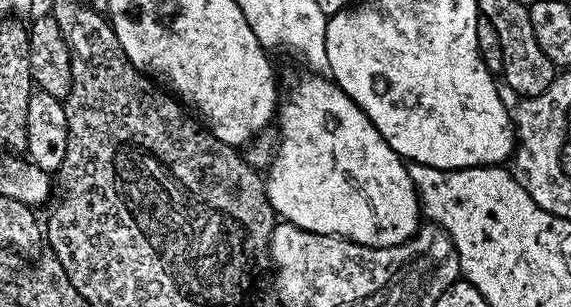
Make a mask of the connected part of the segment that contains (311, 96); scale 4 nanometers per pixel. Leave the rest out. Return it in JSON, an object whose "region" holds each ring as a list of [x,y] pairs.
{"region":[[[307,74],[288,92],[288,97],[281,99],[278,104],[278,127],[280,130],[280,149],[272,160],[272,166],[266,172],[266,187],[268,197],[272,203],[277,217],[281,221],[298,226],[302,230],[310,230],[314,234],[323,236],[343,236],[346,240],[353,240],[362,246],[374,246],[375,248],[389,248],[406,242],[422,227],[422,209],[420,207],[420,194],[417,192],[414,182],[408,173],[409,165],[397,154],[378,134],[374,122],[350,99],[347,94],[336,85],[336,81],[324,74]]]}

